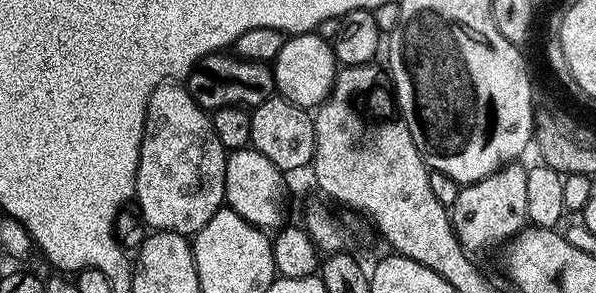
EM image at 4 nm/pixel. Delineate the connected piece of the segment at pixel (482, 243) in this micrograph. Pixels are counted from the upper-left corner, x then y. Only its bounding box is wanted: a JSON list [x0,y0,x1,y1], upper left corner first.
[448,163,528,255]

